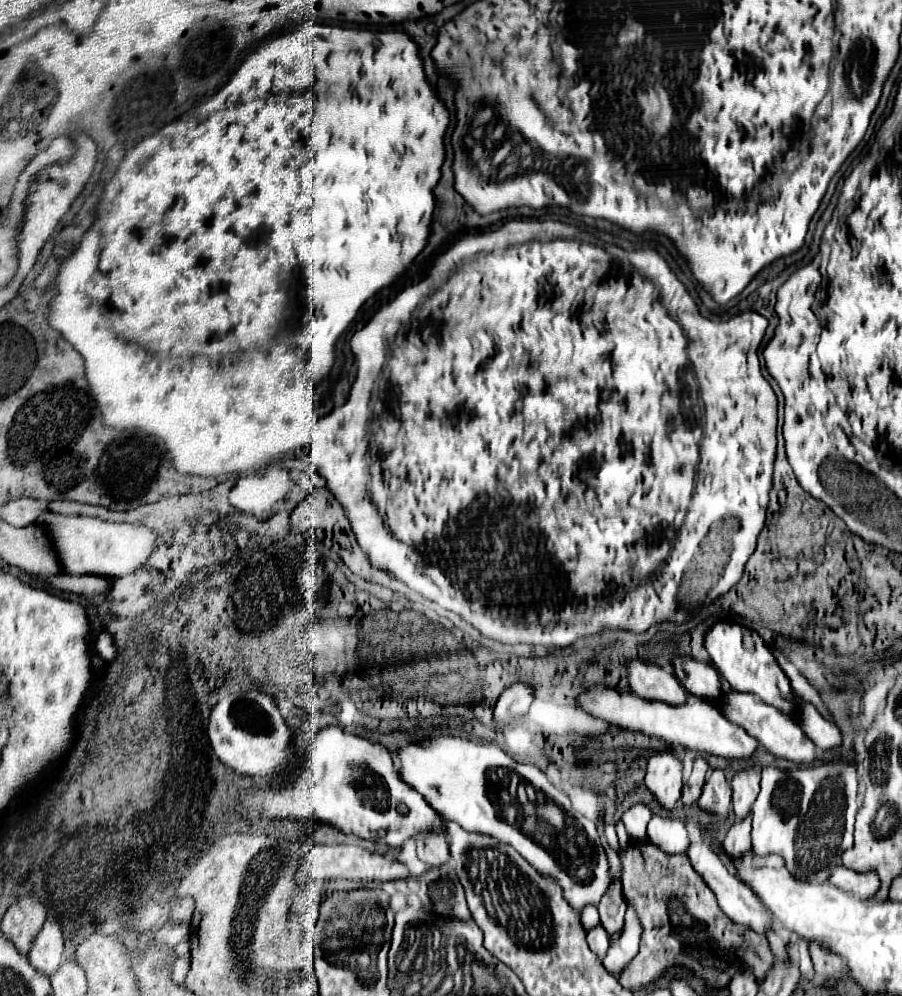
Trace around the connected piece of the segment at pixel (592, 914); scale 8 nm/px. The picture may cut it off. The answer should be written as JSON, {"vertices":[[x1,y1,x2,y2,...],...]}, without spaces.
{"vertices":[[592,905,584,907,584,911,582,911,582,925,584,925,586,931,590,931,596,925,600,925,600,915,598,915,596,907,592,907]]}

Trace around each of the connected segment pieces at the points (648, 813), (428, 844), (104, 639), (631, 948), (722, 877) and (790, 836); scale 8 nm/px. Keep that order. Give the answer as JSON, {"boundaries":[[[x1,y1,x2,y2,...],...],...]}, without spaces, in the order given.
{"boundaries":[[[637,804,630,807,621,818,622,821,624,821,624,825,626,825,626,831,628,831,630,839,648,841,646,825,648,825,648,821,650,821,652,817,652,810,643,804]],[[422,835,422,837,416,837,416,845,418,845,418,857,428,863,428,865,442,865,448,861,448,855,450,855,450,843,448,843,448,837,446,835]],[[104,631,104,633,100,633,98,635,98,639,96,639,96,651,100,653,100,657,104,659,104,661,114,661,116,659,116,645,114,645,114,637,108,633,108,631]],[[628,903,628,909,626,909,626,923,624,923,624,929,622,929,622,935,610,945,608,949,608,955,604,957,604,967,618,975,618,969,624,967,626,963,630,963,634,959,634,955,638,953,638,945,640,945,640,933,642,933,642,925,640,925,640,919,636,915,636,911,630,907]],[[692,831,692,845,688,849,688,857,690,861,694,863,694,869,698,869,698,873,702,873,702,877,706,877,706,883,710,885,710,889,714,891,716,899,718,899,718,905,720,909,734,921,734,923,742,923,742,925,748,925,750,929,754,929,756,933,760,935,766,935,768,929,770,929,770,913,768,909,764,907,764,903,760,901,760,897,752,891,752,887,748,883,744,883,734,867,730,867,708,843,702,841,702,837]],[[830,763,830,765,820,765,820,767,800,767,800,769,792,769,792,771,782,771,778,767,762,769,762,789,760,789,760,795,752,807,752,833,750,833,750,837,752,837,754,855,770,855,770,853,780,855,786,863,786,869,800,881,808,881,808,877,816,875,820,869,828,869,830,859,838,859,838,865,840,865,840,855,854,845,854,817,858,811,856,799,858,799,858,775,856,775,854,765]]]}

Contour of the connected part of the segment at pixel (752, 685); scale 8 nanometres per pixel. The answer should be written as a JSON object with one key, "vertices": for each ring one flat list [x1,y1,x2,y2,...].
{"vertices":[[716,623,716,625,712,625,712,629,706,635,706,651,708,651,714,667,718,667,720,677,724,681,728,681,734,691,758,695,764,703,774,705,784,715,788,715,792,719,798,717,796,693,790,685,790,679,780,669,772,649,762,641,762,637,758,633,748,631,746,627,740,627,734,623]]}

